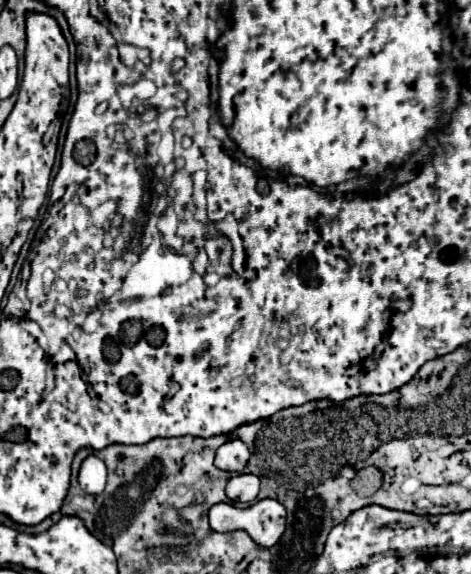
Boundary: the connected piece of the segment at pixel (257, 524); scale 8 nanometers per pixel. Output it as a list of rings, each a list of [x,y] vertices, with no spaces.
[[[262,499],[248,509],[236,509],[228,503],[220,503],[210,509],[208,518],[216,532],[248,531],[258,545],[272,547],[284,533],[286,509],[276,499]]]

